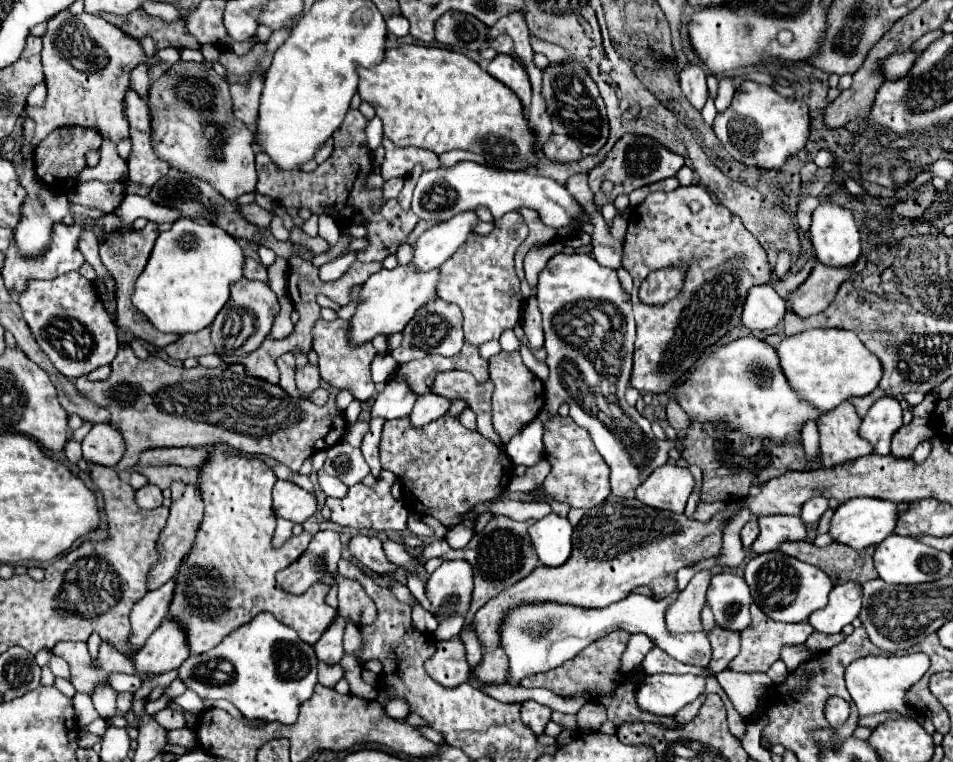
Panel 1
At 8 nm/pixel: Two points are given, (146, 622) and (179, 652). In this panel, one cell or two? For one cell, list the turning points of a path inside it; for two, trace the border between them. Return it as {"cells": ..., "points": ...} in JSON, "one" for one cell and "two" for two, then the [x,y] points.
{"cells":"two","points":[[139,649],[144,647],[146,640],[152,635],[152,632],[167,617]]}

